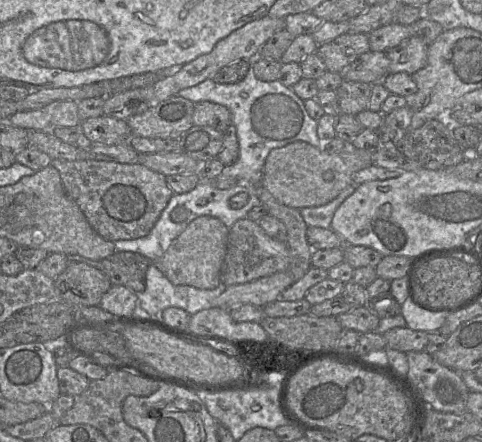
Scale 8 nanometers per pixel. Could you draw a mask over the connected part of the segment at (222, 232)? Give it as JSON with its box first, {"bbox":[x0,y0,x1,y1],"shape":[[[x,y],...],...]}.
{"bbox":[151,216,229,289],"shape":[[[200,216],[189,223],[158,259],[151,261],[174,285],[187,285],[197,289],[214,289],[220,285],[220,270],[225,257],[229,228],[221,220]]]}

